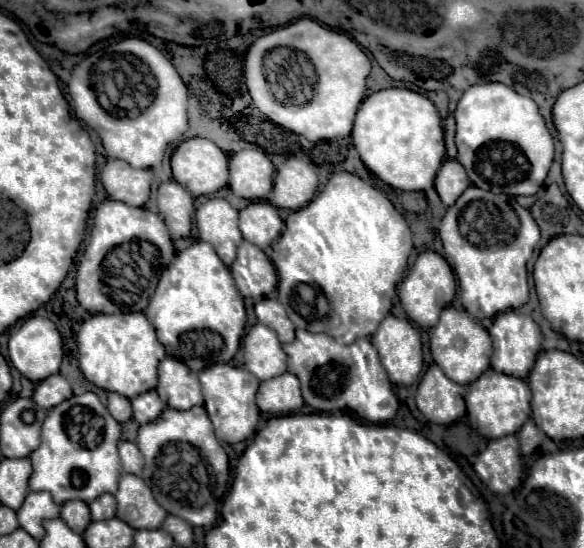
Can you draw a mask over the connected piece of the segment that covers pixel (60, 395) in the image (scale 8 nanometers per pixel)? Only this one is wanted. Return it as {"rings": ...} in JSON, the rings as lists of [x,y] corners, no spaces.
{"rings":[[[55,373],[53,377],[47,377],[45,381],[37,383],[33,401],[37,401],[37,405],[41,405],[43,409],[51,409],[51,407],[59,405],[61,401],[69,399],[71,395],[73,395],[73,391],[71,391],[69,381],[63,375]]]}

